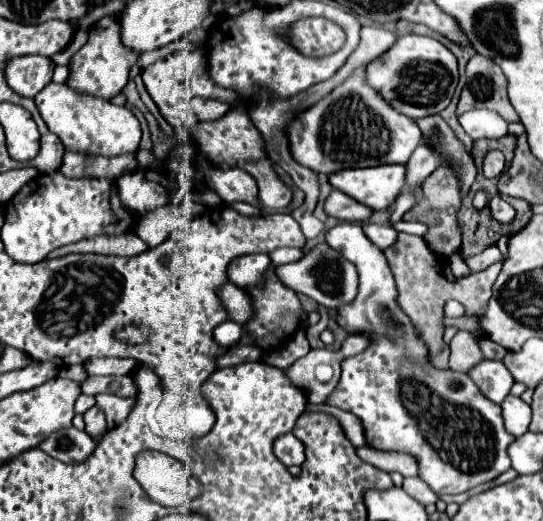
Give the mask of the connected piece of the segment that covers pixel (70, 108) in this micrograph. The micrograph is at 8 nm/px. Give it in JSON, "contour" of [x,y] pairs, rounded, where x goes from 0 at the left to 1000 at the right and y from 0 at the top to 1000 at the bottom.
{"contour":[[[94,157],[64,184],[64,200],[98,257],[105,257],[120,284],[145,288],[164,299],[219,299],[252,292],[260,269],[260,246],[252,226],[230,203],[212,203],[201,192],[149,180],[123,161]]]}

